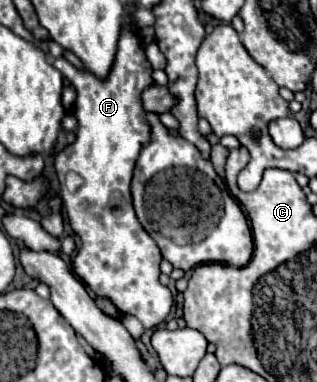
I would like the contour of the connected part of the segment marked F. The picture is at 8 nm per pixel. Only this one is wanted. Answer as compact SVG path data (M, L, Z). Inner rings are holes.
M126 17L126 25L122 29L120 41L118 41L116 61L114 61L112 71L110 71L106 81L96 79L88 71L78 71L64 57L54 59L52 65L72 83L72 87L78 93L76 105L74 105L74 115L78 119L76 141L72 145L68 145L62 153L56 155L56 173L58 173L58 179L60 179L60 195L64 199L64 207L66 207L70 225L80 235L80 241L82 241L82 247L78 249L78 253L72 261L72 267L74 267L76 275L98 297L110 299L120 313L134 315L146 329L158 327L170 315L170 311L174 307L174 297L172 297L170 289L158 281L162 253L160 253L158 245L154 243L154 239L142 229L142 225L140 225L140 221L134 213L132 193L130 193L130 183L132 183L132 173L134 173L136 159L138 159L144 143L148 143L148 139L150 139L150 127L146 125L146 119L144 119L146 113L144 113L142 103L140 103L140 93L152 83L152 77L150 77L152 67L146 61L146 55L140 47L140 41L138 41L138 33L130 25L128 17ZM68 171L76 171L84 179L84 185L80 189L76 189L74 193L70 193L64 187L64 177L66 177Z

